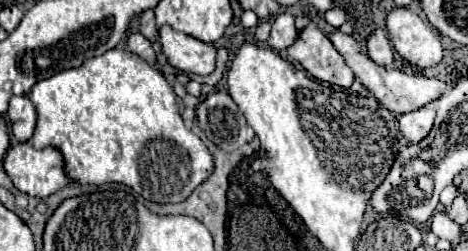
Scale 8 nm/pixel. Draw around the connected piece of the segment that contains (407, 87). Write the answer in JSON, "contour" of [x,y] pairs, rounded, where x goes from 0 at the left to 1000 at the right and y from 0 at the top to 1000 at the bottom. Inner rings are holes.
{"contour":[[[716,124],[707,139],[707,171],[716,179],[716,195],[733,219],[733,235],[741,243],[741,259],[750,267],[750,283],[759,291],[759,307],[797,371],[797,386],[818,418],[827,426],[835,450],[844,458],[861,458],[861,450],[874,450],[874,442],[887,442],[895,426],[908,426],[917,418],[921,402],[938,394],[947,378],[947,363],[955,355],[955,331],[938,323],[938,315],[917,315],[917,307],[904,307],[904,299],[870,299],[853,275],[823,275],[814,259],[801,259],[788,227],[784,227],[784,203],[776,195],[771,171],[763,171],[750,139],[737,139],[729,124]]]}

